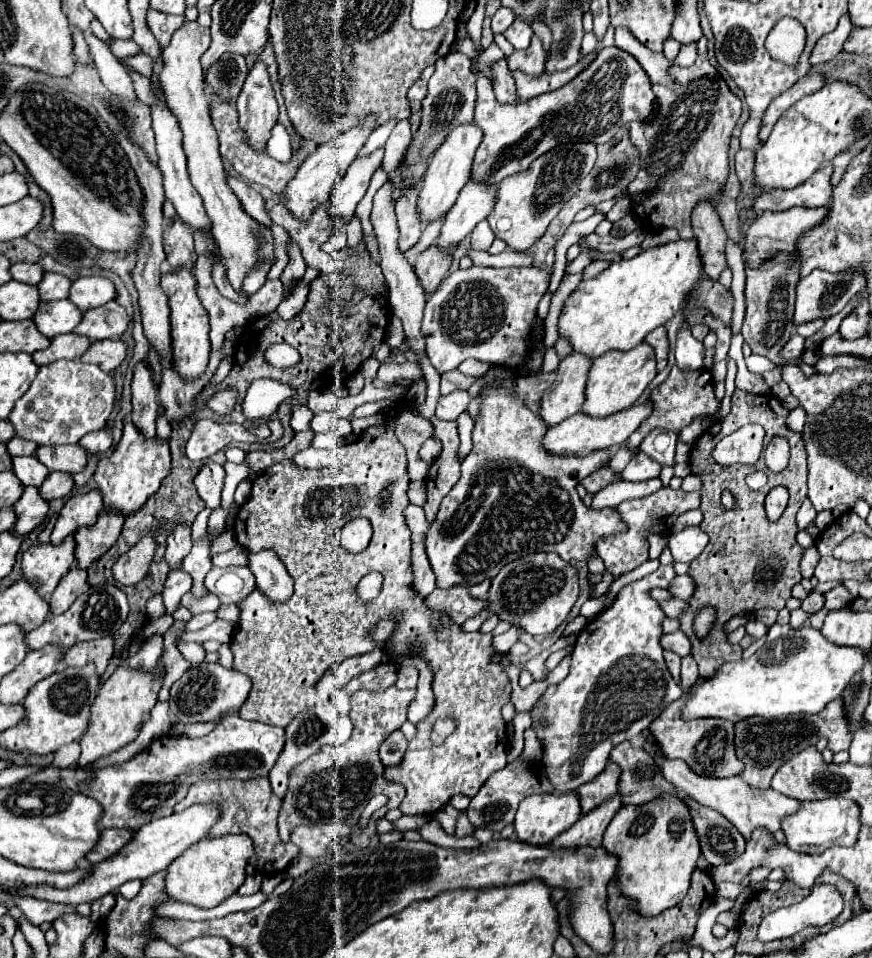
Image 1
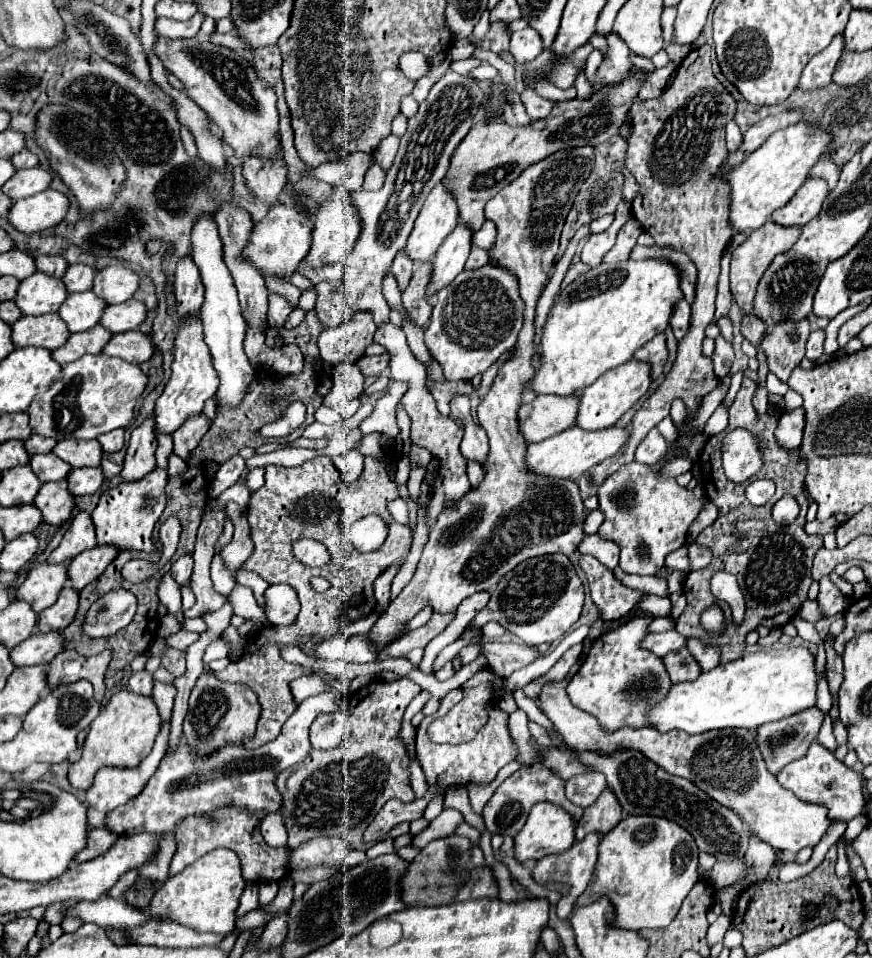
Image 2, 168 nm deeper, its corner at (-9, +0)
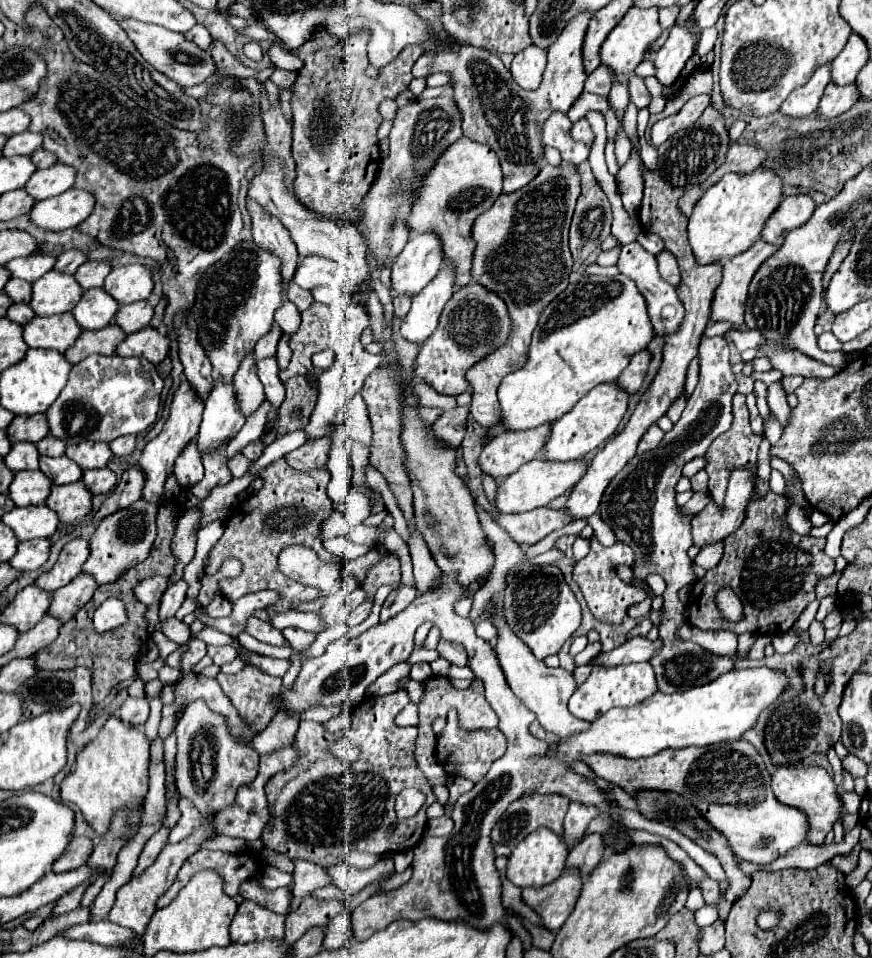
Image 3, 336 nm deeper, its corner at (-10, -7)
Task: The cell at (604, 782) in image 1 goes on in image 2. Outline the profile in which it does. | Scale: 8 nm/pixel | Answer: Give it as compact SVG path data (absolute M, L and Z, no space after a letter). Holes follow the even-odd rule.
M605 789L599 801L595 801L595 805L585 809L581 821L577 823L575 839L583 841L587 833L607 835L619 821L621 821L621 805L615 801L611 789Z

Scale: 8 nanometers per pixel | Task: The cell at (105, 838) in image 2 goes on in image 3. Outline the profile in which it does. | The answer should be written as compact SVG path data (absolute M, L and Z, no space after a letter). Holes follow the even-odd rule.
M84 836L72 838L66 852L60 856L60 860L56 860L54 872L68 872L68 870L76 870L76 868L88 864L92 848L94 848L94 844L90 838L84 838Z

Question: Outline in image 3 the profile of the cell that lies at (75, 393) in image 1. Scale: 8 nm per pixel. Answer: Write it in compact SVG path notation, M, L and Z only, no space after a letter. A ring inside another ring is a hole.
M88 356L72 366L64 392L46 412L50 434L66 444L80 444L82 440L112 442L124 434L140 434L156 420L162 386L154 364L144 358Z

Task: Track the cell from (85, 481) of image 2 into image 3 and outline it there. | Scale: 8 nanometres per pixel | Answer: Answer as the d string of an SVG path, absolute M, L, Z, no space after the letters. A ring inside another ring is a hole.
M100 468L100 470L84 470L82 482L86 484L88 492L92 496L106 494L116 486L116 476L110 468Z

